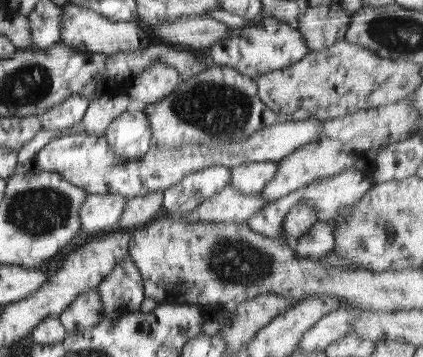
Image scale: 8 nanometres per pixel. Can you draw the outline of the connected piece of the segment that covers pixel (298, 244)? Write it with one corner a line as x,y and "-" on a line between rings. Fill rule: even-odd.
352,206
340,209
339,215
331,219
331,221
325,221
323,223
318,220
315,225
312,225
305,235
298,237
293,241
294,252
297,257
313,257
322,258
329,252
334,251
336,245
335,239
335,224
352,211

